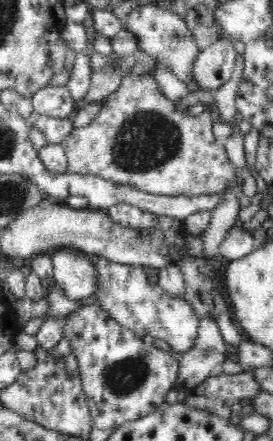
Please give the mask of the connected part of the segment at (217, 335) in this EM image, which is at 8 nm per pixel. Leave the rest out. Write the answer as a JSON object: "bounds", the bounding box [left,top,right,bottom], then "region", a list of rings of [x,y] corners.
{"bounds":[177,317,228,391],"region":[[[213,317],[200,319],[197,340],[189,352],[179,354],[177,390],[190,391],[216,374],[228,356],[227,343]]]}

